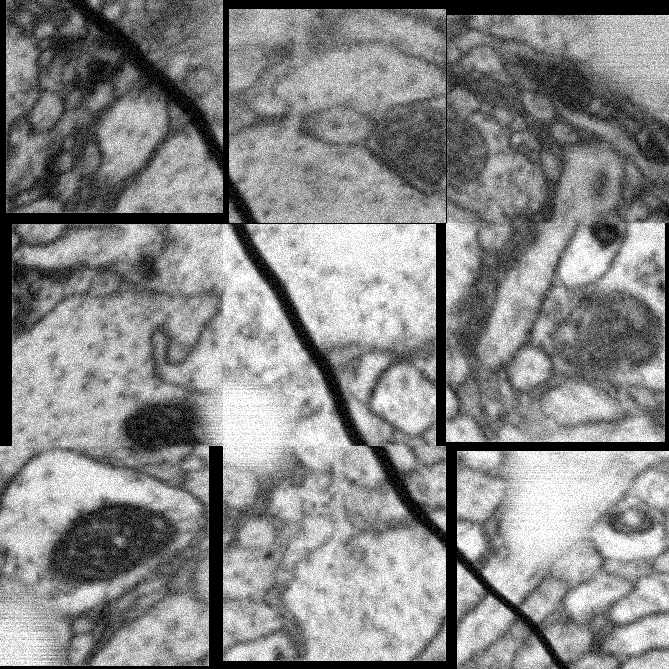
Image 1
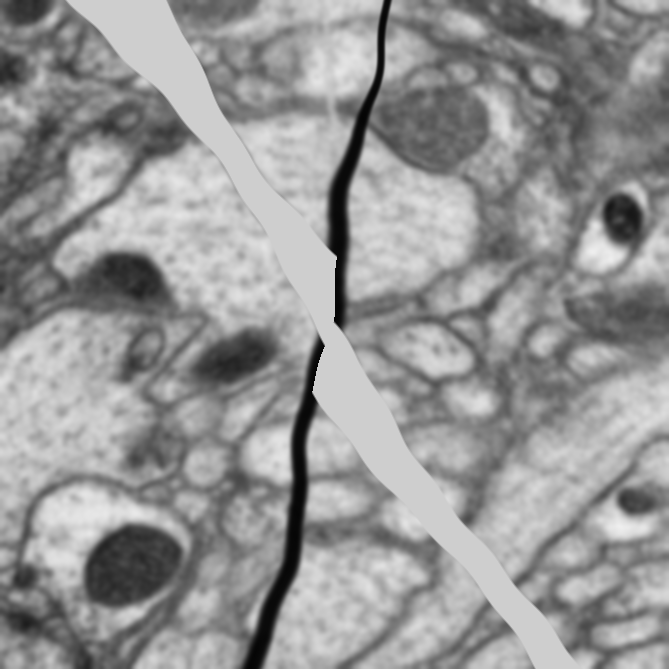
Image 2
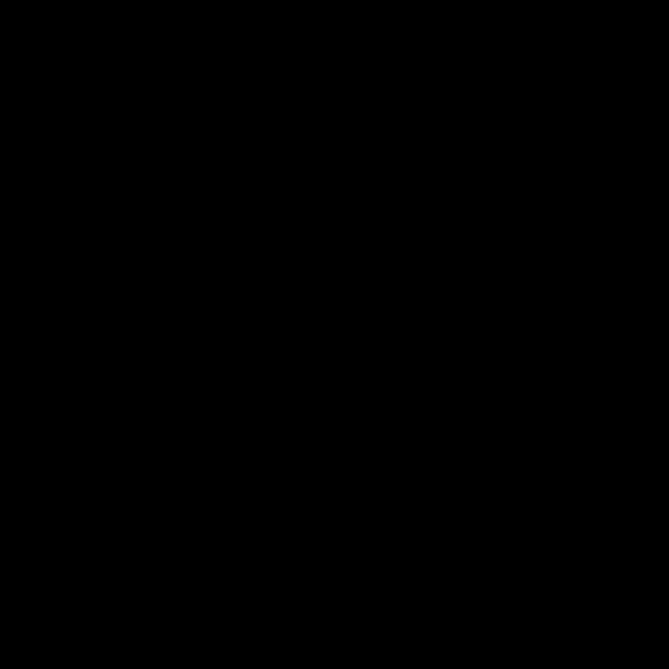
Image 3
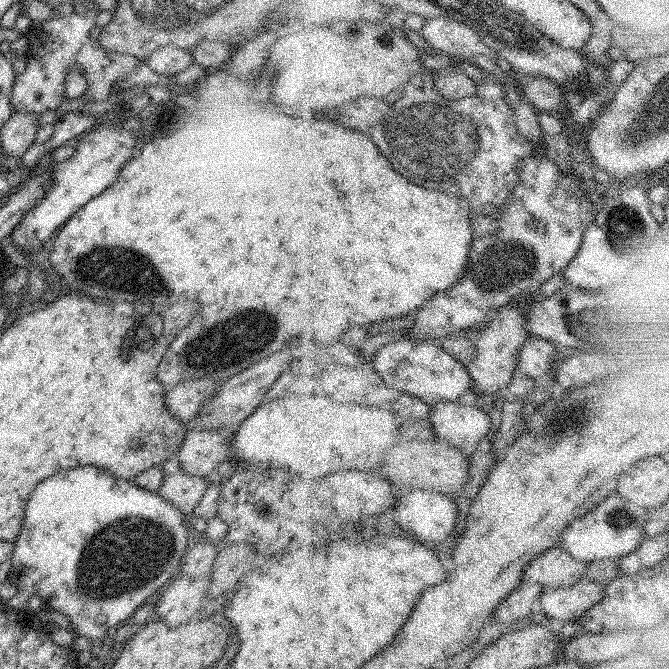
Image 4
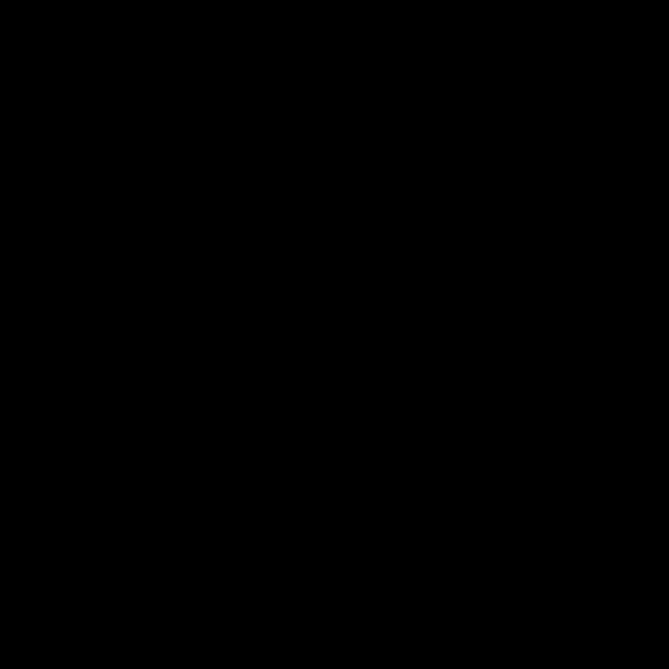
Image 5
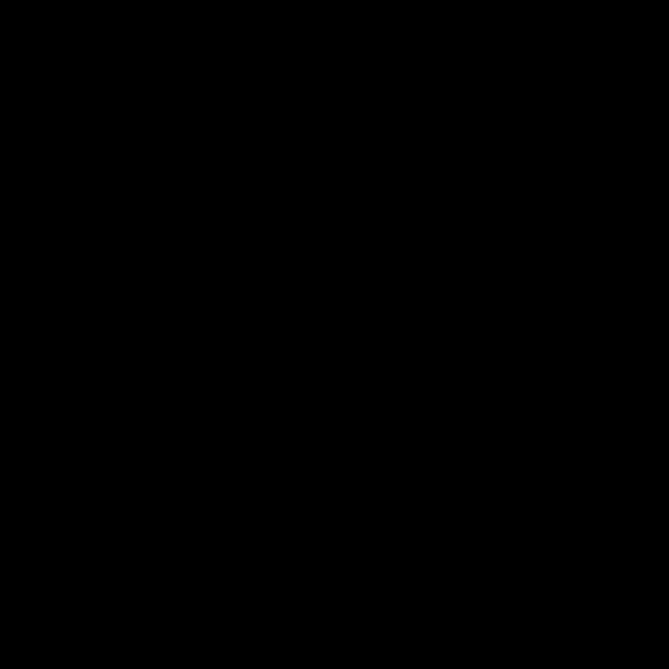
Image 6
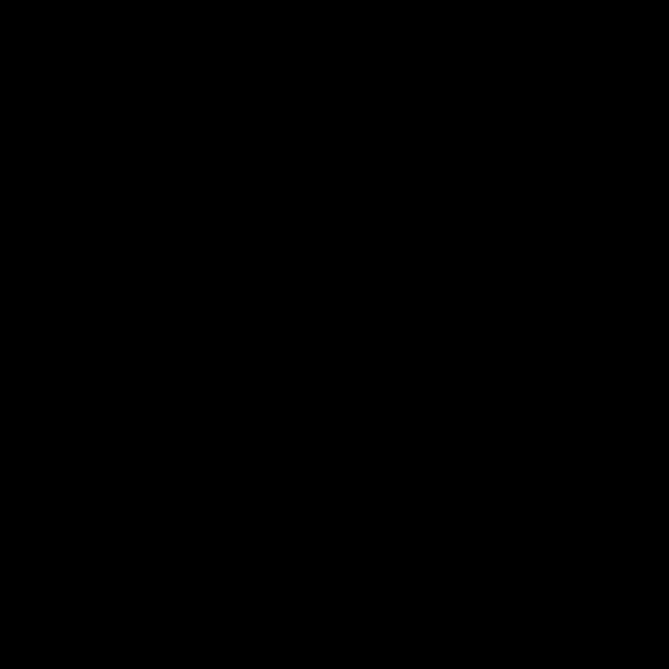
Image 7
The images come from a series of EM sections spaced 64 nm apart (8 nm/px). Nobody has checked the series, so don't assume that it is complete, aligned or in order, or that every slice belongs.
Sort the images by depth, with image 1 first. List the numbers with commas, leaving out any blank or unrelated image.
1, 2, 4

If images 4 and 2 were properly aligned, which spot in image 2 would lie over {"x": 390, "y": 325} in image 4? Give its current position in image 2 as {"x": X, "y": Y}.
{"x": 392, "y": 302}

